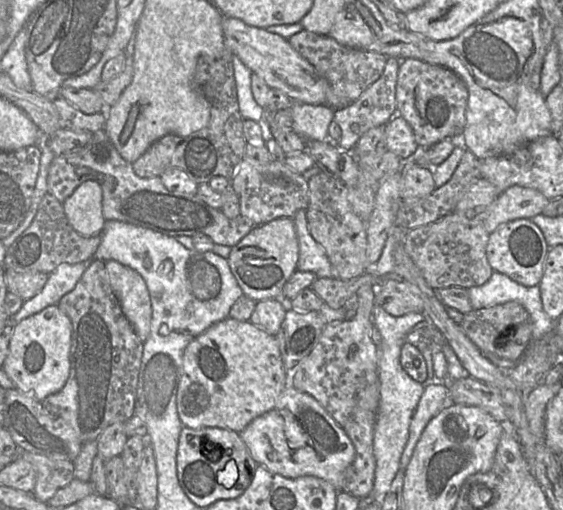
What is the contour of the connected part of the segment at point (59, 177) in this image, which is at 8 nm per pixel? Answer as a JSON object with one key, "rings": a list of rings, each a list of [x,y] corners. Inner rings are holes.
{"rings":[[[104,129],[91,135],[88,143],[82,147],[56,155],[49,166],[48,192],[63,203],[76,188],[86,181],[96,181],[102,190],[102,213],[105,220],[117,220],[162,233],[167,236],[191,236],[204,234],[215,244],[234,247],[257,225],[248,218],[226,217],[221,209],[208,205],[197,194],[169,191],[160,177],[141,178],[133,170],[132,163],[126,161],[112,144]],[[79,168],[93,170],[94,174],[81,175]],[[103,176],[116,179],[116,186],[110,190]]]}

